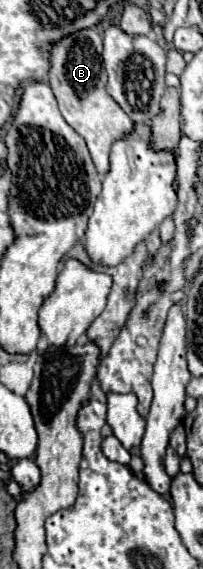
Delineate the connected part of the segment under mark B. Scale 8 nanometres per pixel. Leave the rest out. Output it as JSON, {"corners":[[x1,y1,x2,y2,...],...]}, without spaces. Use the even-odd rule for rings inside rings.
{"corners":[[84,28,78,32,72,32,68,36,64,36,62,40,52,44,50,50,50,88,54,90,54,96,58,100,60,112,64,116,64,120,86,140,90,156,96,164,96,170,100,174,104,174,108,170,108,156,110,156,110,148,114,144,114,140,122,138,128,130,132,130,132,120,128,118,128,114,124,114,124,110,120,110,120,106,116,106,116,100,106,92,106,78,104,78,104,66,102,66,102,36,98,30,94,28]]}

